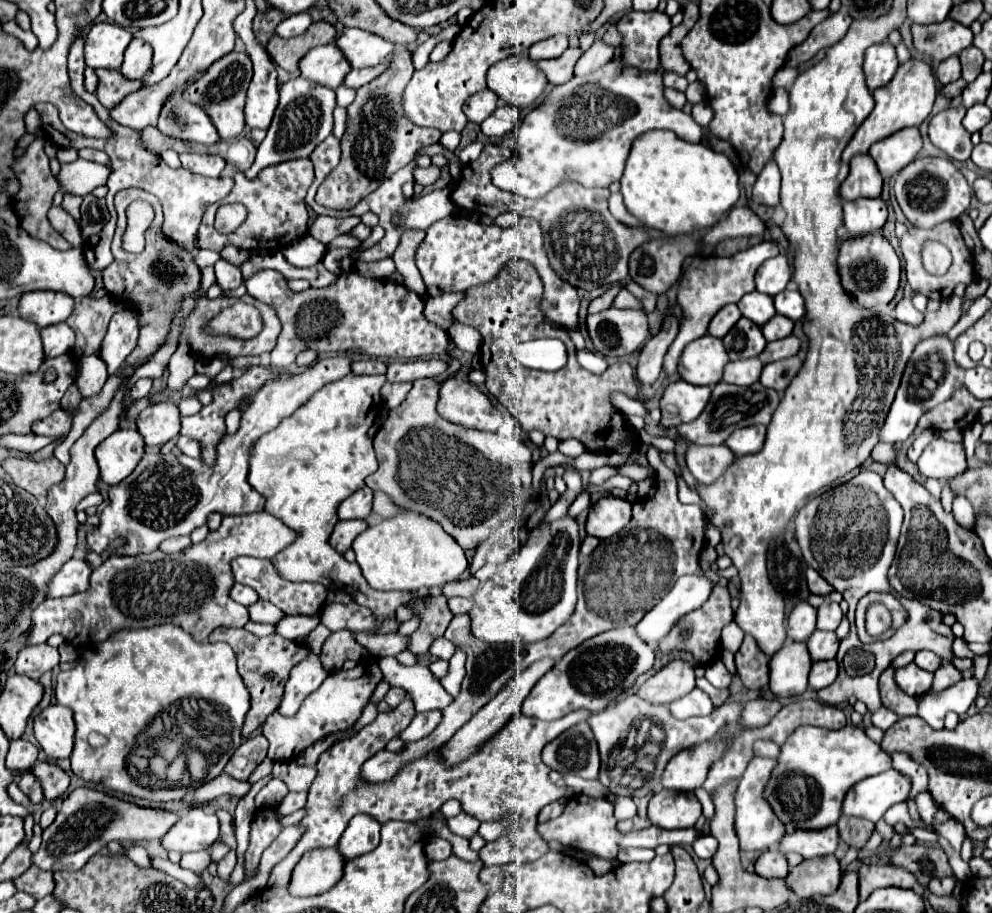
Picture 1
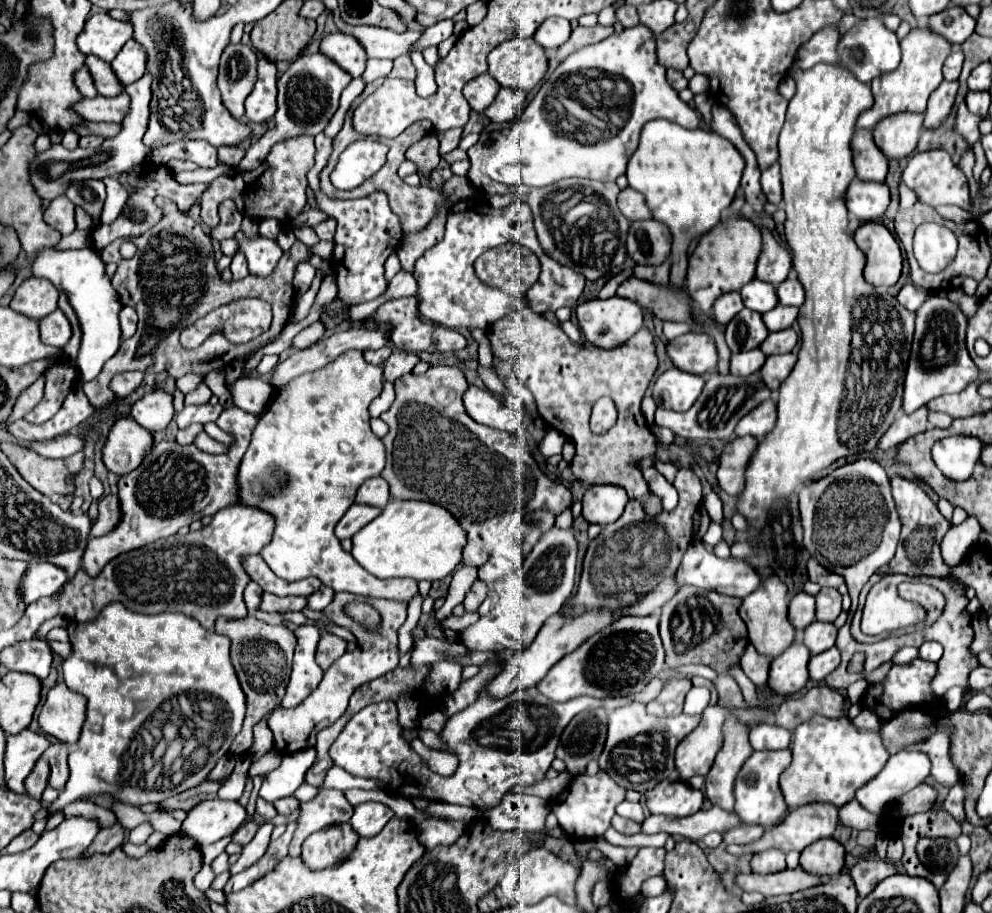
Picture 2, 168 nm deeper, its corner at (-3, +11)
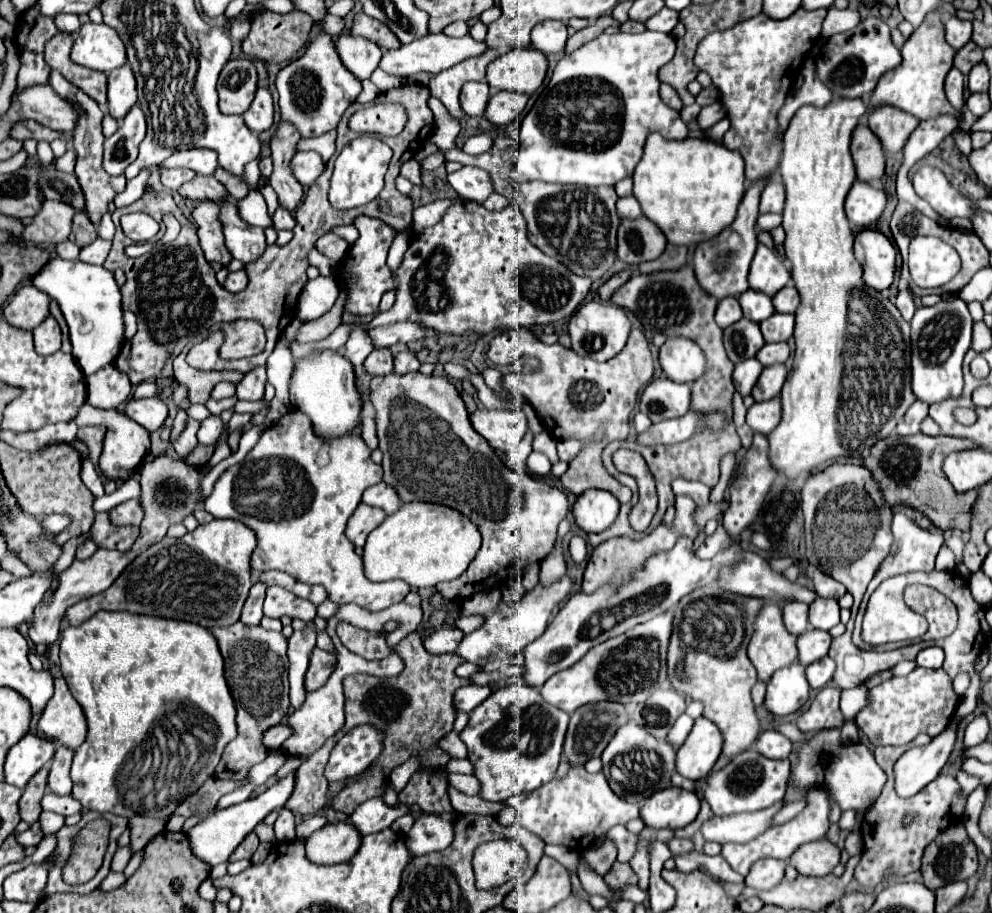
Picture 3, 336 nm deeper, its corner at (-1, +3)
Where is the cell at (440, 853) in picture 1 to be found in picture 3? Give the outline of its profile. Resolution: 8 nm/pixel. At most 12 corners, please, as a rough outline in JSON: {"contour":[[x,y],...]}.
{"contour":[[421,814],[405,844],[415,856],[447,848],[451,822]]}

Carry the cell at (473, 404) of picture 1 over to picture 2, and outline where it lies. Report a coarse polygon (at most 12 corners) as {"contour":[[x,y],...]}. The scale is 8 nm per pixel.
{"contour":[[469,386],[467,414],[485,426],[517,432],[517,416],[493,392]]}

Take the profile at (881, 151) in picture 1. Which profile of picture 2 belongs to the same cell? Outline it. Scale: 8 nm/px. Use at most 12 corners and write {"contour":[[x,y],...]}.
{"contour":[[923,114],[887,116],[873,128],[877,148],[901,160],[915,152]]}

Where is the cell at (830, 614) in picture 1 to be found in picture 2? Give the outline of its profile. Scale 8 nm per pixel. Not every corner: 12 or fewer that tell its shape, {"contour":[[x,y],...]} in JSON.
{"contour":[[821,588],[817,620],[833,622],[841,612],[841,594]]}

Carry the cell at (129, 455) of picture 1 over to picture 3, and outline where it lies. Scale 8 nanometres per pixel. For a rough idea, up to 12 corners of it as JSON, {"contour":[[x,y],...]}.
{"contour":[[83,404],[77,426],[107,428],[99,468],[127,480],[151,446],[119,410]]}

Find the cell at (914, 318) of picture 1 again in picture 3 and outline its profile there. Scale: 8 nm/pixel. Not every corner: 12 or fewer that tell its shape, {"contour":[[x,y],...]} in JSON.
{"contour":[[899,290],[897,308],[909,322],[915,314],[911,290]]}

